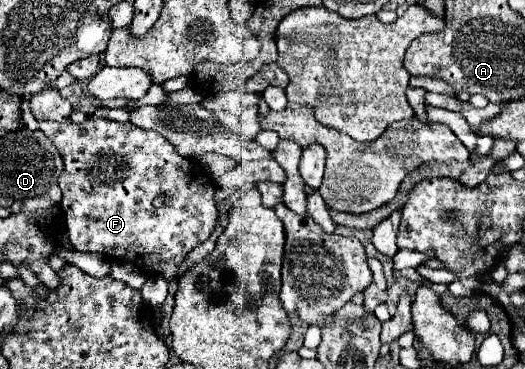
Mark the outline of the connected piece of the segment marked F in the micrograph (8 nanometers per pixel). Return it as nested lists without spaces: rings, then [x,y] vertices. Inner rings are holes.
[[[91,118],[83,124],[73,122],[39,122],[39,130],[53,140],[63,156],[65,170],[59,178],[59,188],[63,192],[61,210],[65,212],[65,228],[69,240],[77,252],[97,252],[107,258],[127,260],[149,272],[149,256],[153,272],[163,272],[167,280],[173,280],[177,266],[183,258],[199,244],[209,240],[217,224],[217,208],[213,204],[215,184],[209,172],[195,160],[183,158],[177,150],[161,136],[151,130],[141,130],[131,122],[113,122],[107,118]],[[165,194],[165,206],[153,206],[153,198]]]

